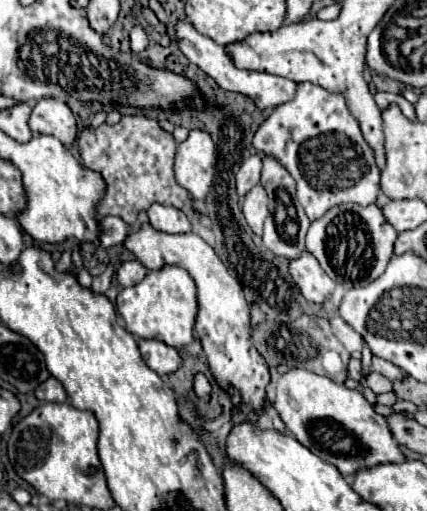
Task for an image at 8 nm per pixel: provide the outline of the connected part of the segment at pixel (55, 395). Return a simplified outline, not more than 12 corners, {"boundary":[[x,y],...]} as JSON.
{"boundary":[[49,377],[35,397],[47,401],[65,403],[65,387],[55,377]]}

